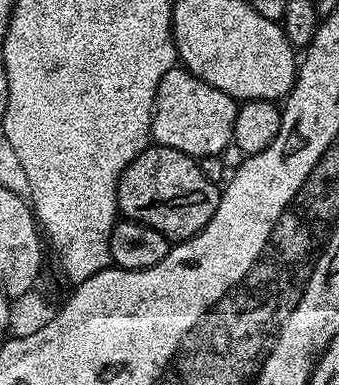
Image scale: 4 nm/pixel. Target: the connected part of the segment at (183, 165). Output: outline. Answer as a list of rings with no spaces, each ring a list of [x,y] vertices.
[[[152,144],[122,172],[116,204],[127,221],[146,224],[170,240],[187,240],[212,219],[220,203],[220,192],[217,183],[202,176],[197,159],[181,150]]]

